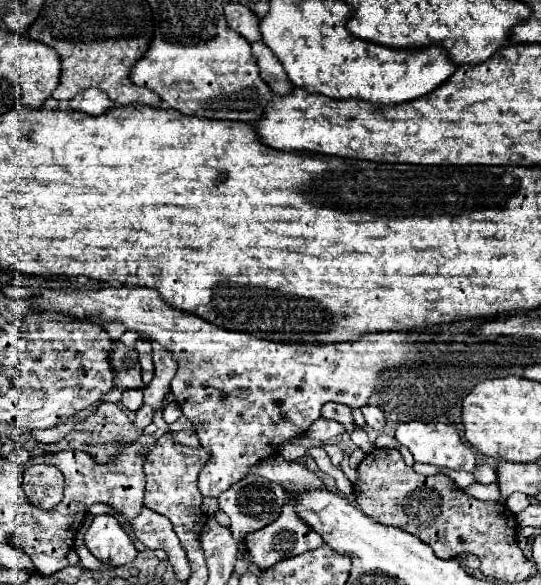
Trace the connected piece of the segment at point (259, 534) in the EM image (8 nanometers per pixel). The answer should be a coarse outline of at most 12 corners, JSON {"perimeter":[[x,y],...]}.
{"perimeter":[[294,515],[250,533],[244,545],[260,569],[318,549],[322,537]]}

